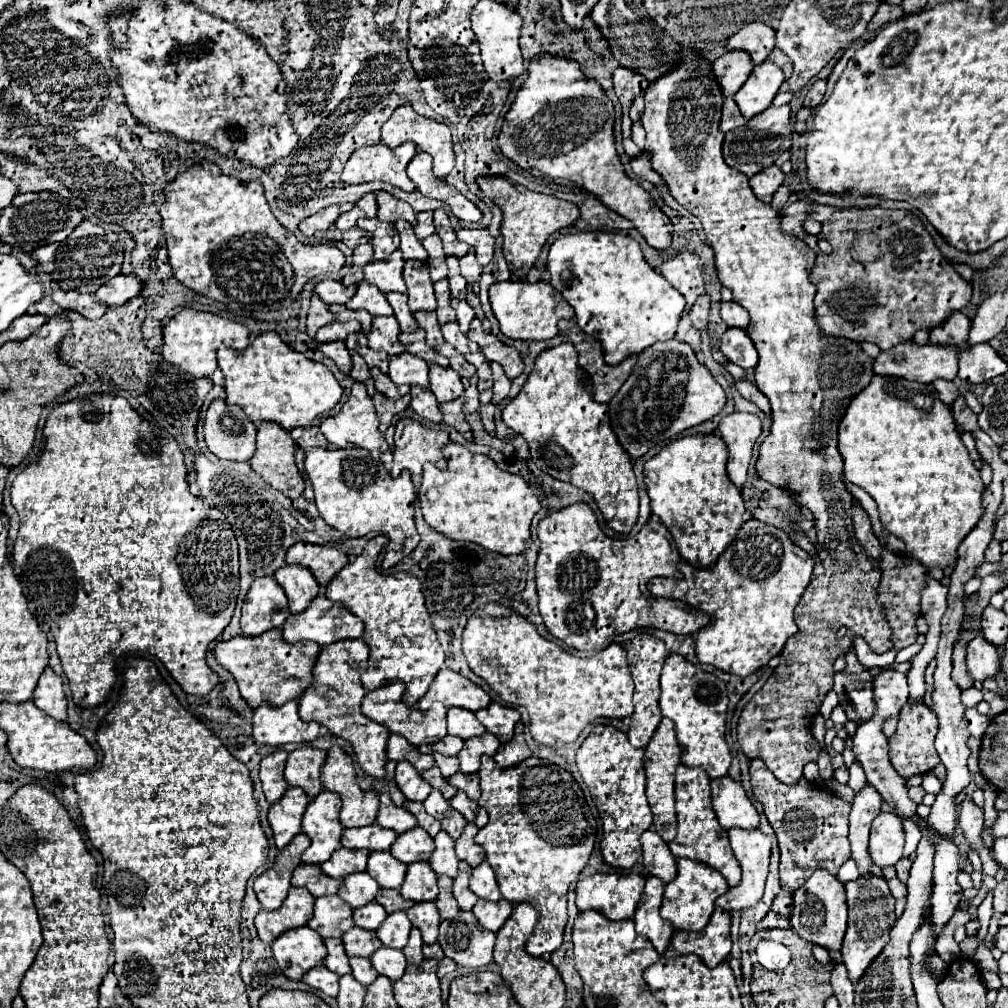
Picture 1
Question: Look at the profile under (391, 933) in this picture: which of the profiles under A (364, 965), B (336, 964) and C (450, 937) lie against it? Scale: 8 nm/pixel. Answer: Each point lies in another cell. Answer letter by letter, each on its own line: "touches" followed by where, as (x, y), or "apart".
A: apart
B: apart
C: apart

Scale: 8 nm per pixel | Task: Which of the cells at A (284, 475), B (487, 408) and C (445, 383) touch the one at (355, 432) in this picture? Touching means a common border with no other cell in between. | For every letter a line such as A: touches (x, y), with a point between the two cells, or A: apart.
A: apart
B: apart
C: apart

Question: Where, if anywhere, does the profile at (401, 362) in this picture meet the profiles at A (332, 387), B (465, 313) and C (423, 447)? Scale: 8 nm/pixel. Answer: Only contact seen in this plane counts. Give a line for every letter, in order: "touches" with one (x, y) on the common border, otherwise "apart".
A: apart
B: apart
C: apart

